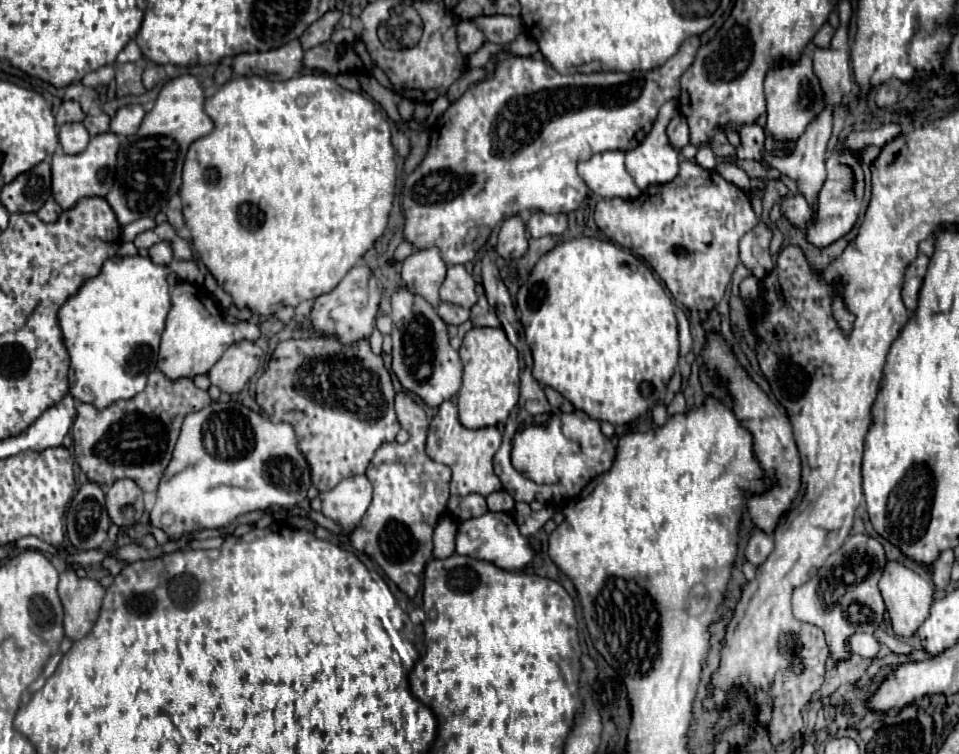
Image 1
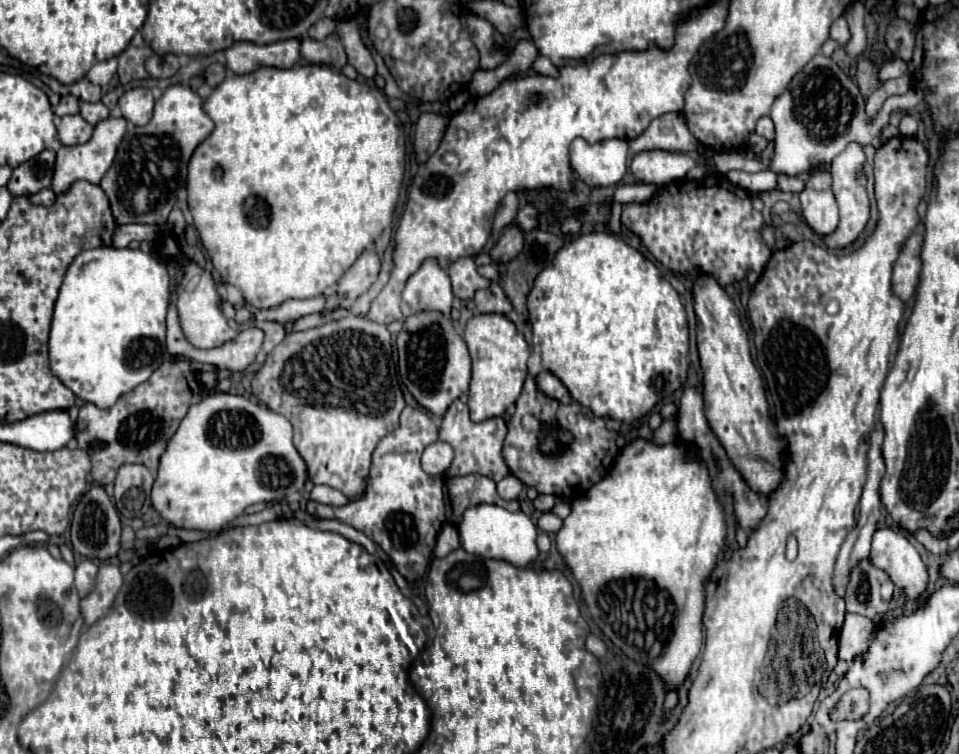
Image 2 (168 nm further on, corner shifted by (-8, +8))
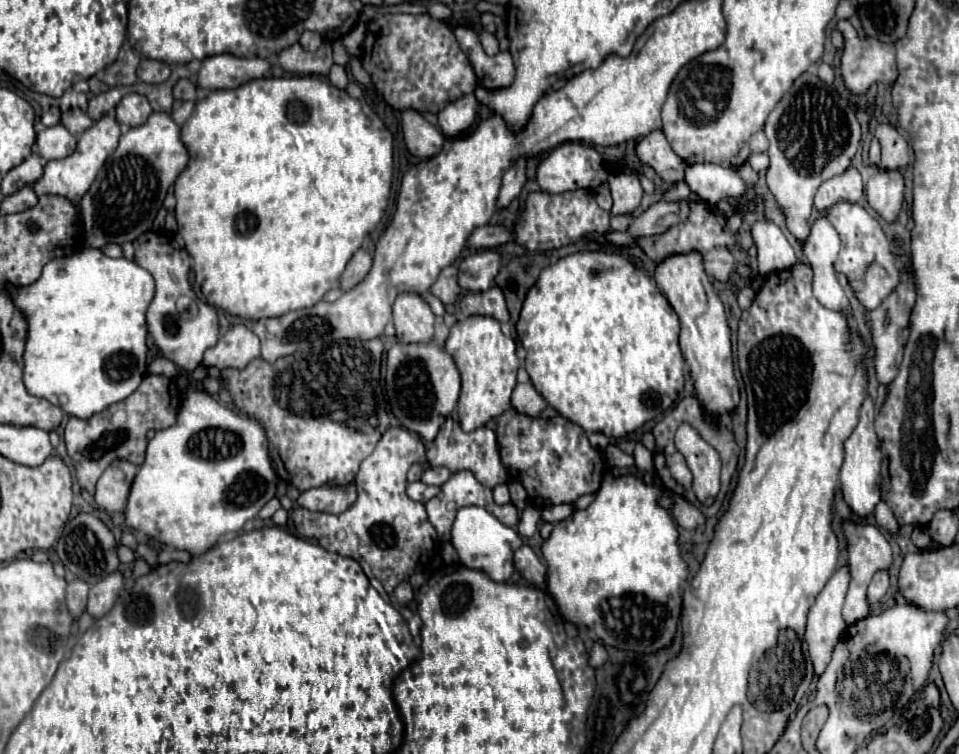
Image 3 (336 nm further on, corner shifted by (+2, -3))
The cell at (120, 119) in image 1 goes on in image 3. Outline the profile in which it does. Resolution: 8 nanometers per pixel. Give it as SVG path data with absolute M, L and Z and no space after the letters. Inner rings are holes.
M128 94L122 98L122 102L116 106L116 118L124 126L140 126L148 120L148 116L154 112L146 96L140 94Z

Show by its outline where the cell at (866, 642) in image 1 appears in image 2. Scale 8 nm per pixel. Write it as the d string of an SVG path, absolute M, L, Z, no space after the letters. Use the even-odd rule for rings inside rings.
M848 613L838 637L838 657L850 663L856 655L862 655L868 649L872 631L876 631L876 625L868 617Z

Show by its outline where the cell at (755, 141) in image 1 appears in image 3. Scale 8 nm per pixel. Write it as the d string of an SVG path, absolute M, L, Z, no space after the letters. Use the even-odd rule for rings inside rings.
M756 132L750 138L750 150L752 152L766 152L768 150L768 138L766 138L764 132Z

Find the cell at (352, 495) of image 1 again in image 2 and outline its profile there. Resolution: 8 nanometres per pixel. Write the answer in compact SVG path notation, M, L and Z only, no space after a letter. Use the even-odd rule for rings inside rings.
M316 485L310 493L312 501L318 501L318 503L324 503L324 505L344 505L344 503L350 503L350 499L342 493L342 491L336 491L328 485Z

